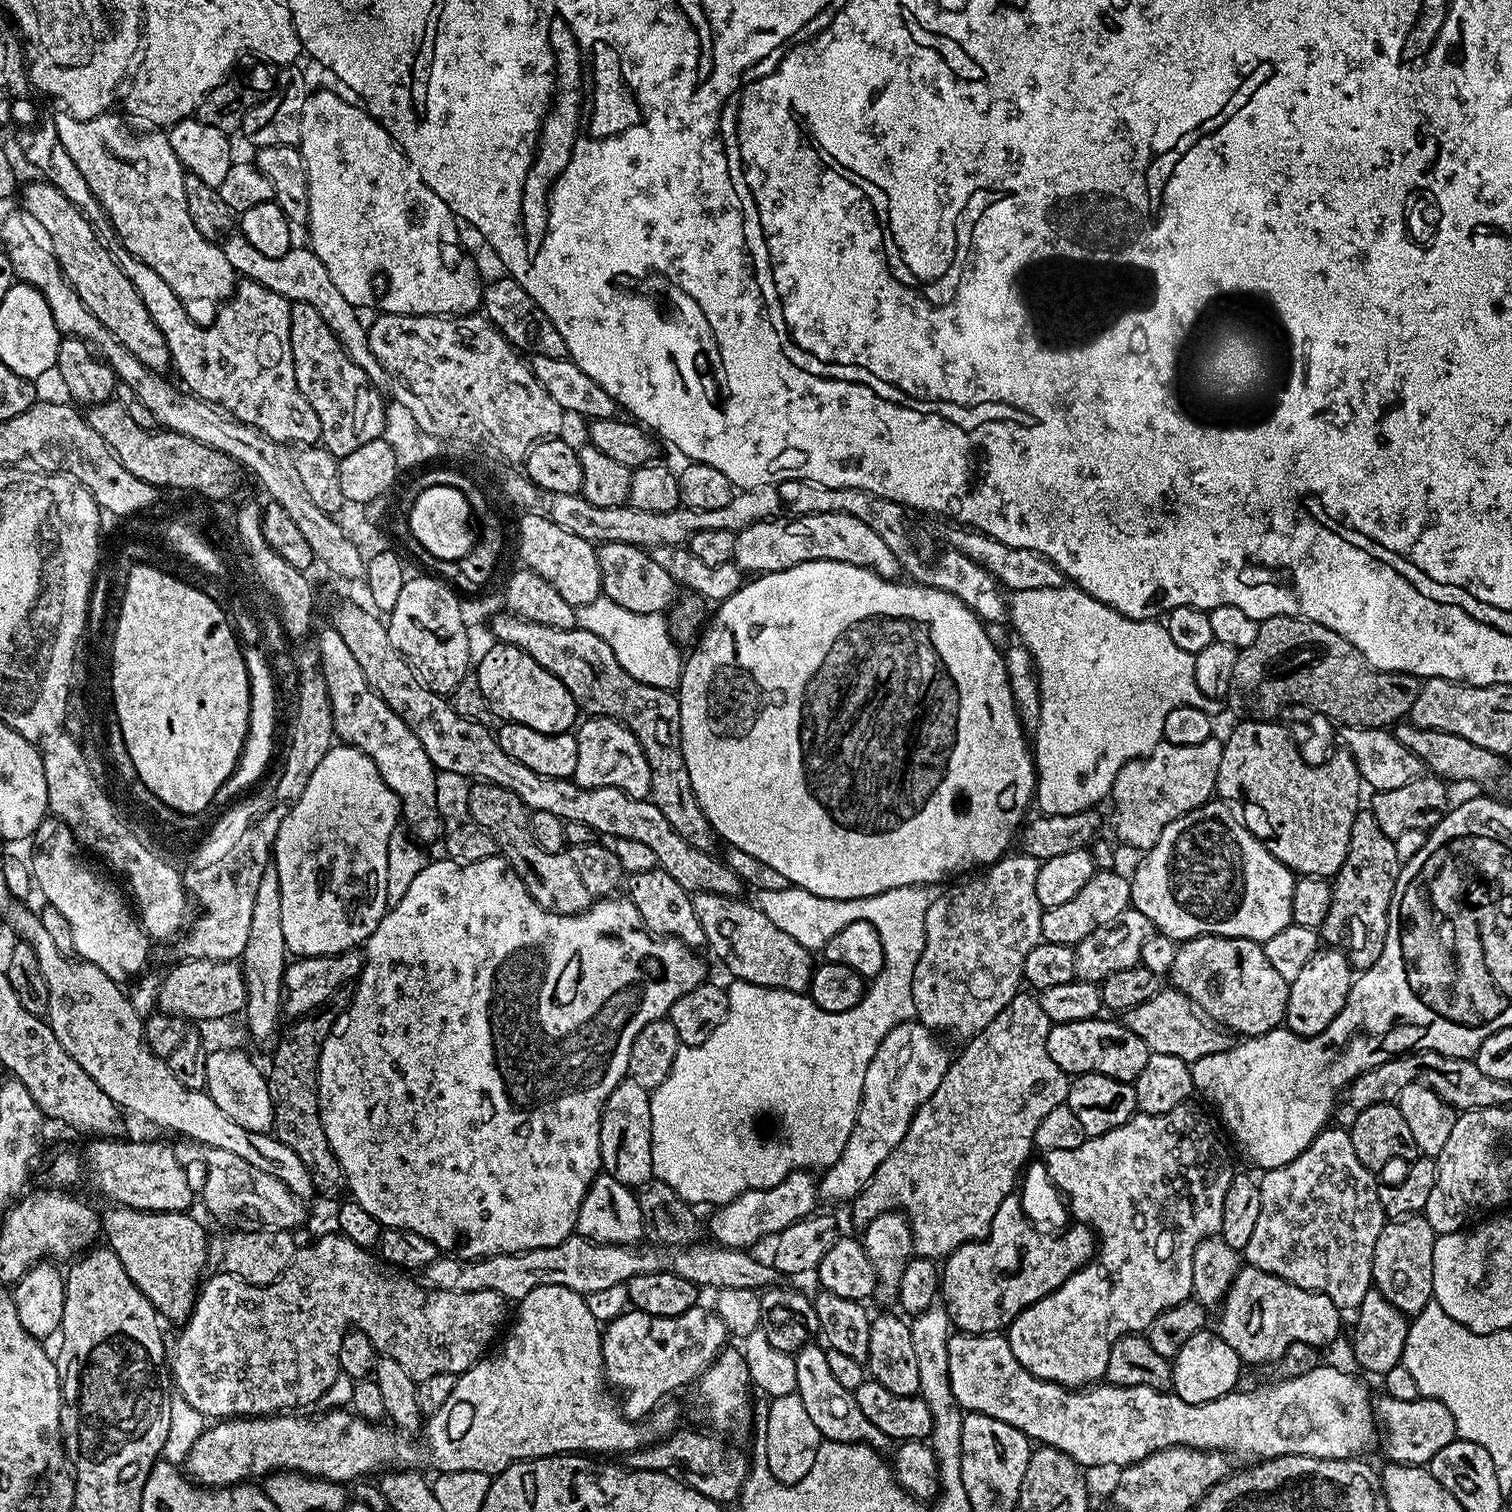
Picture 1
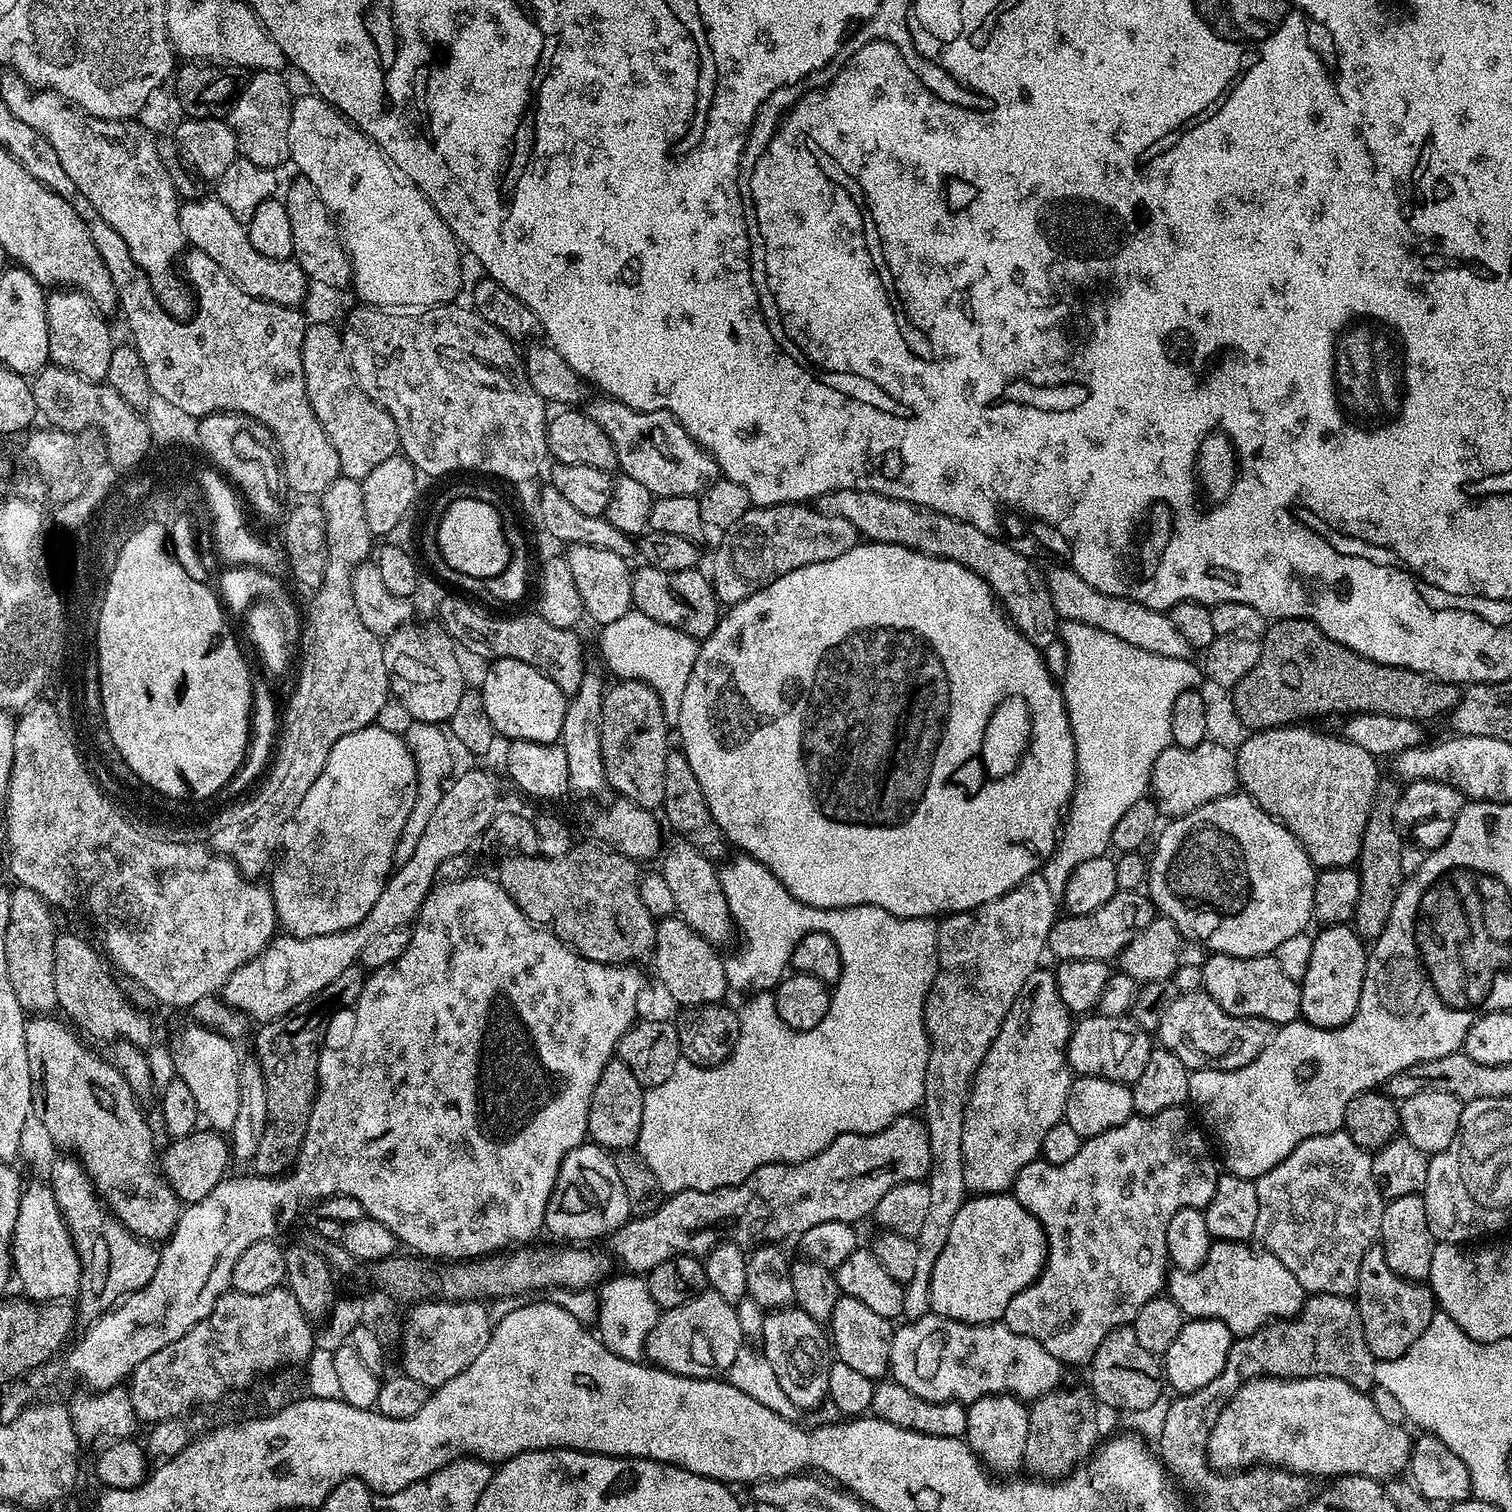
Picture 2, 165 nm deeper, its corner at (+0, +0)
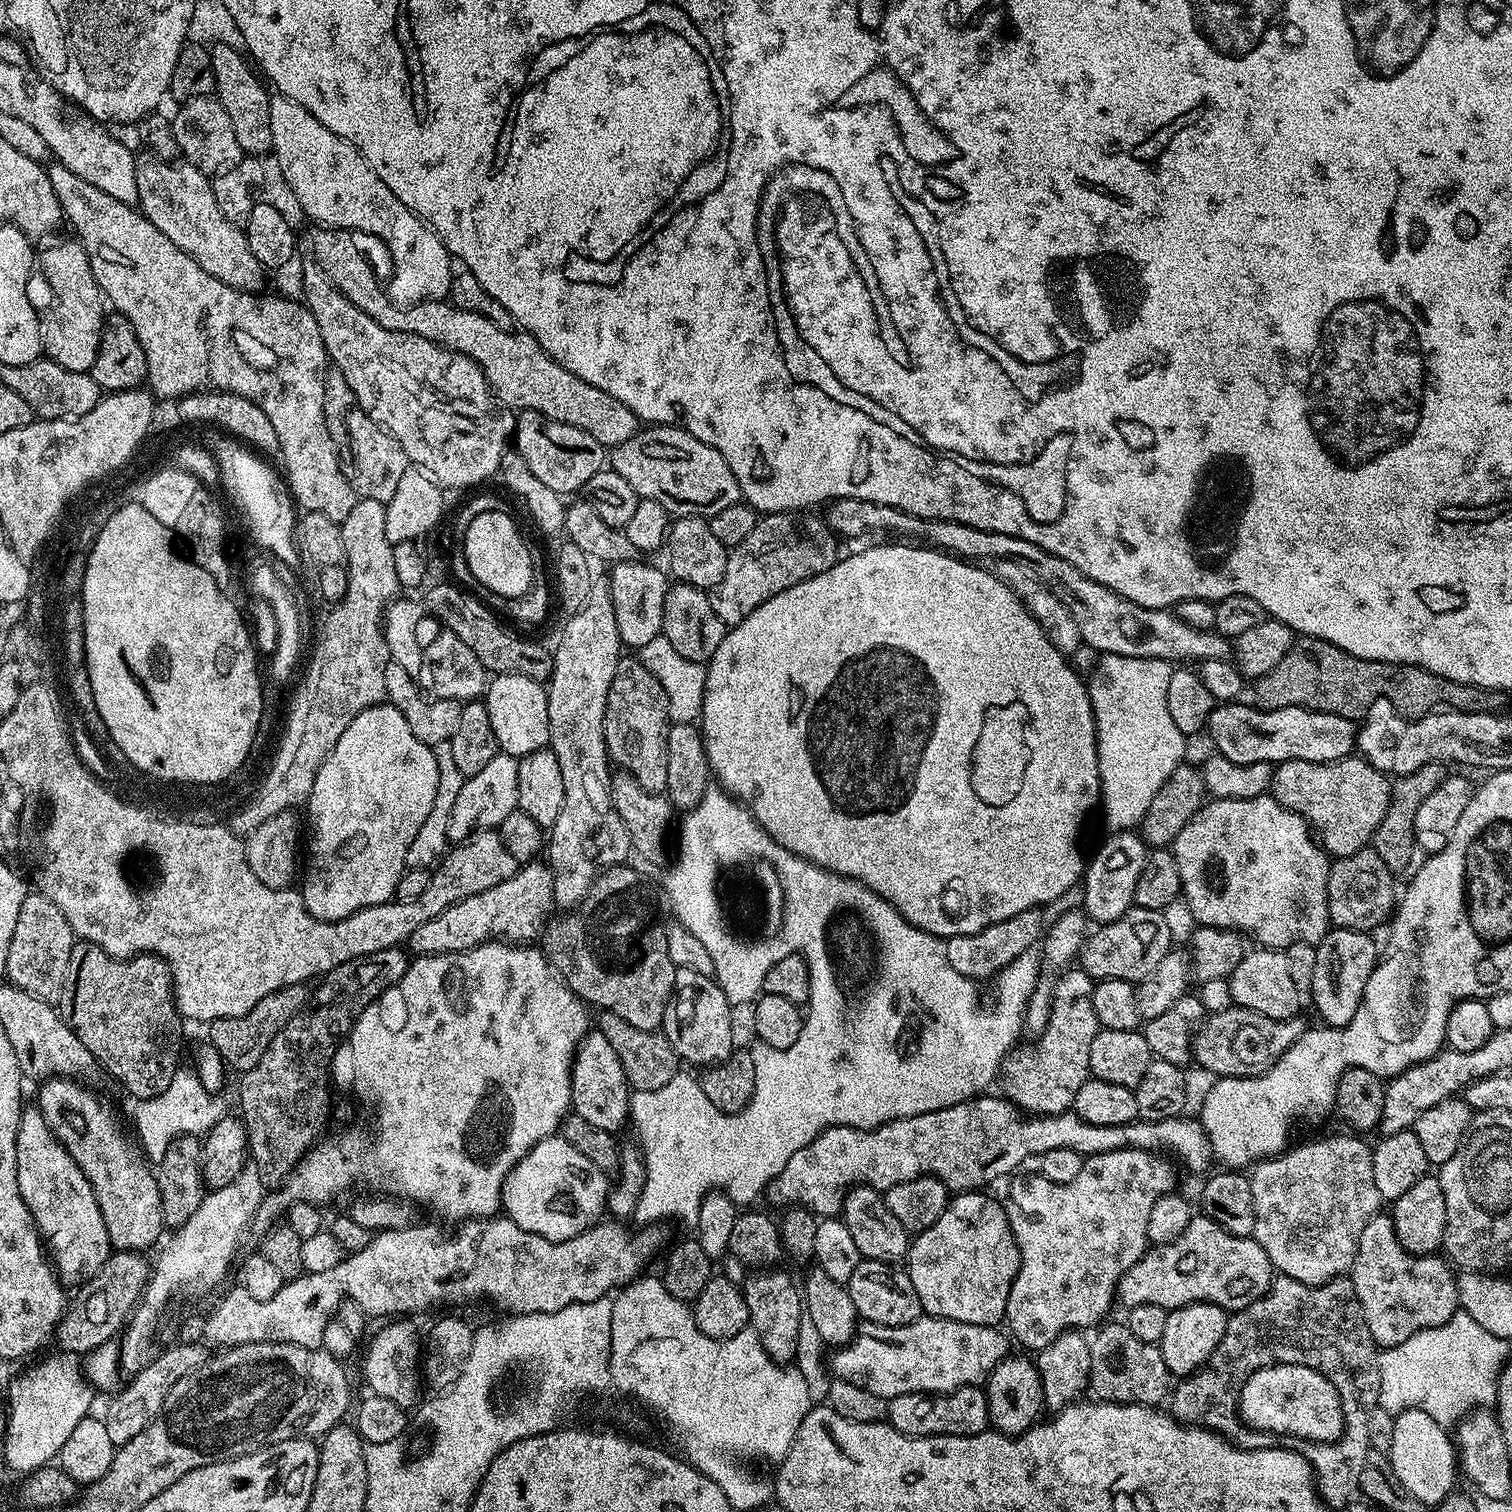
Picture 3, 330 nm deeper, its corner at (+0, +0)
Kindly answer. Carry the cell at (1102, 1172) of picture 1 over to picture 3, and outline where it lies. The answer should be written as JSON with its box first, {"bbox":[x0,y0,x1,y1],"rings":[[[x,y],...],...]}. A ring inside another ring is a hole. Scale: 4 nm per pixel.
{"bbox":[1002,1148,1177,1350],"rings":[[[1119,1148],[1118,1150],[1110,1150],[1106,1154],[1094,1154],[1087,1157],[1082,1166],[1082,1171],[1070,1182],[1062,1182],[1061,1184],[1050,1182],[1039,1174],[1033,1174],[1033,1176],[1017,1175],[1015,1177],[1017,1180],[1008,1188],[1008,1197],[1003,1197],[1002,1200],[1010,1222],[1010,1230],[1014,1234],[1014,1242],[1020,1251],[1020,1269],[1010,1286],[1010,1298],[1004,1311],[1006,1325],[1008,1324],[1009,1328],[1007,1328],[1007,1331],[1015,1343],[1017,1340],[1018,1343],[1032,1348],[1031,1350],[1039,1350],[1050,1346],[1050,1342],[1054,1342],[1054,1338],[1058,1338],[1064,1332],[1088,1330],[1091,1324],[1097,1323],[1096,1325],[1099,1325],[1105,1319],[1103,1316],[1111,1310],[1112,1304],[1114,1305],[1116,1300],[1116,1284],[1122,1278],[1122,1274],[1126,1274],[1126,1270],[1130,1270],[1130,1266],[1134,1266],[1134,1262],[1138,1262],[1150,1247],[1147,1238],[1147,1222],[1155,1200],[1164,1193],[1171,1193],[1177,1187],[1175,1186],[1176,1176],[1172,1173],[1171,1166],[1163,1158],[1165,1159],[1163,1155],[1146,1148]]]}

